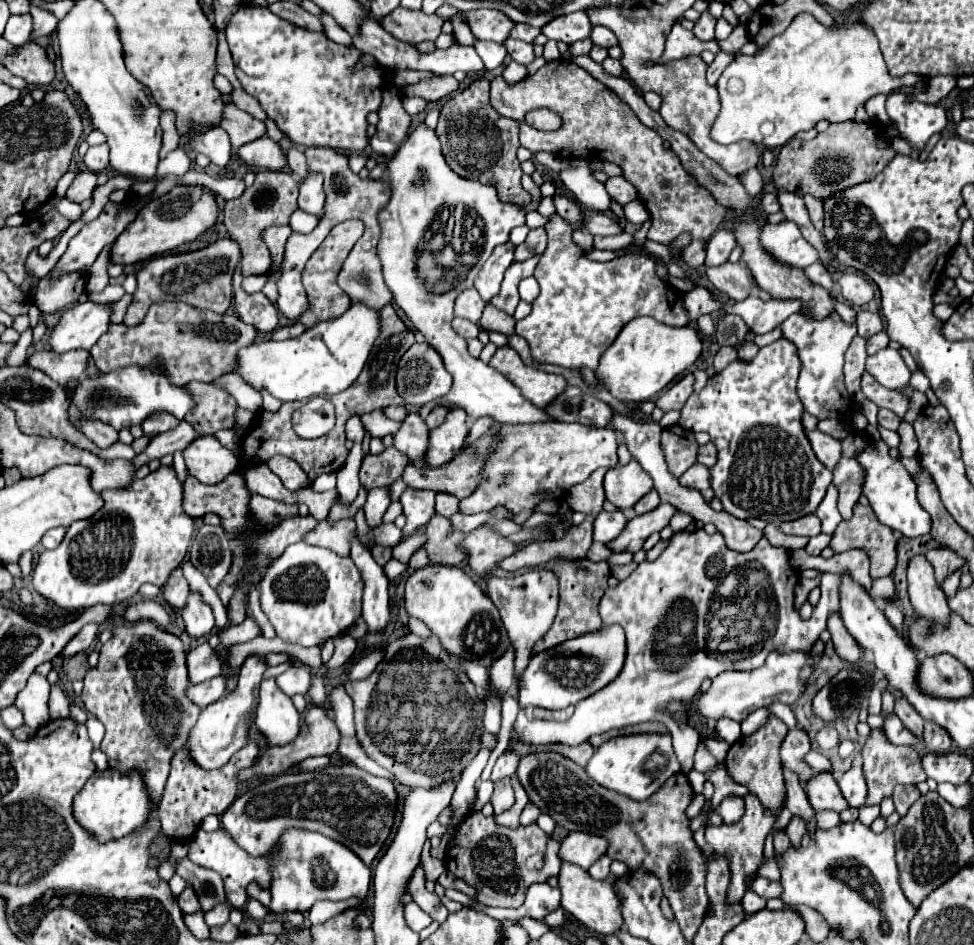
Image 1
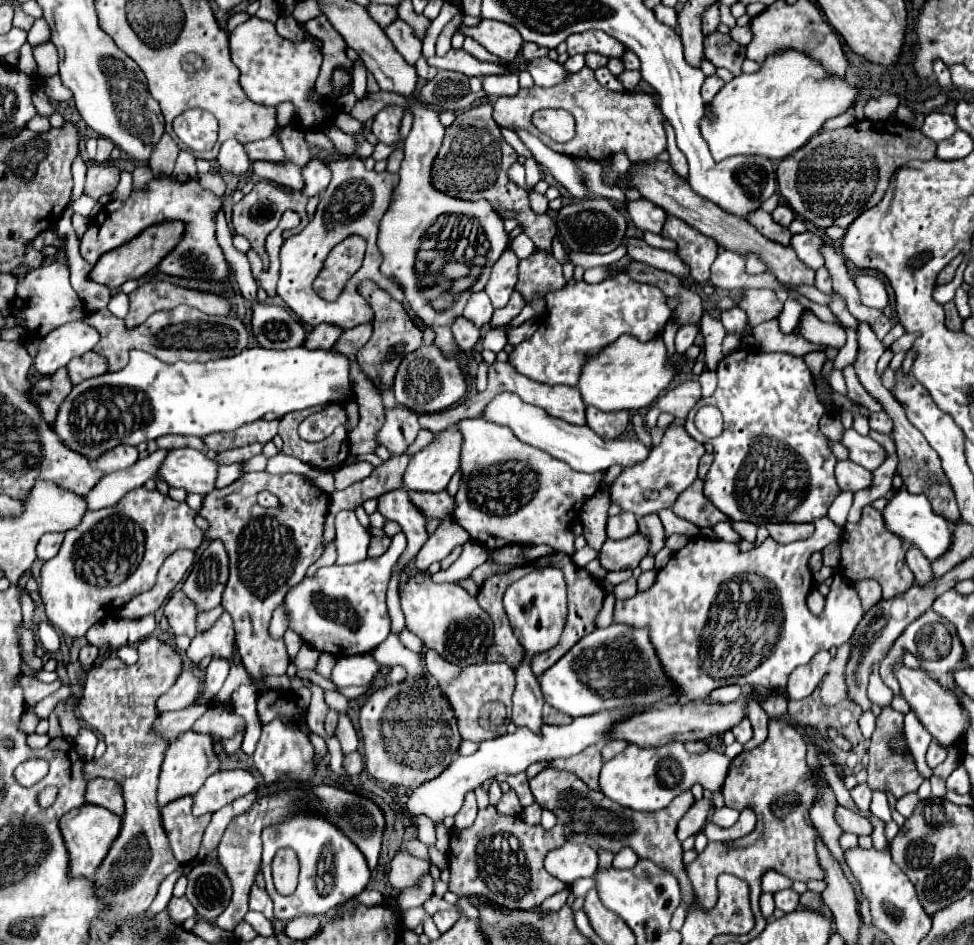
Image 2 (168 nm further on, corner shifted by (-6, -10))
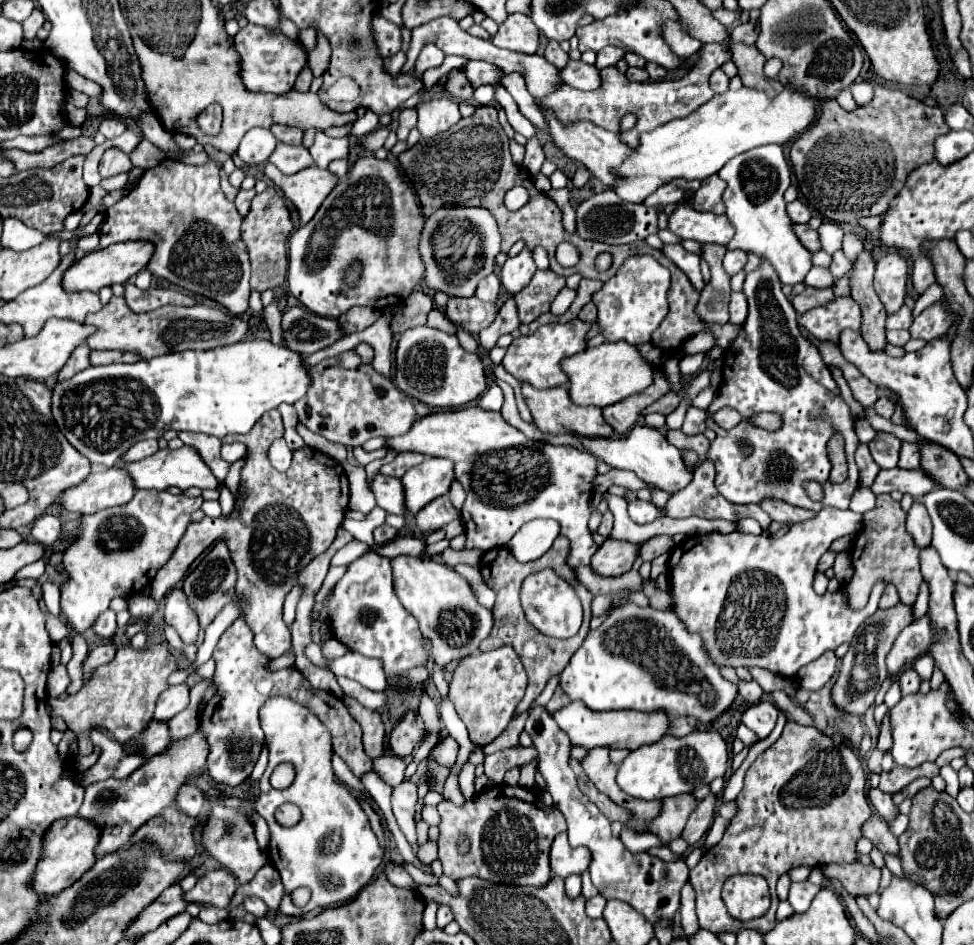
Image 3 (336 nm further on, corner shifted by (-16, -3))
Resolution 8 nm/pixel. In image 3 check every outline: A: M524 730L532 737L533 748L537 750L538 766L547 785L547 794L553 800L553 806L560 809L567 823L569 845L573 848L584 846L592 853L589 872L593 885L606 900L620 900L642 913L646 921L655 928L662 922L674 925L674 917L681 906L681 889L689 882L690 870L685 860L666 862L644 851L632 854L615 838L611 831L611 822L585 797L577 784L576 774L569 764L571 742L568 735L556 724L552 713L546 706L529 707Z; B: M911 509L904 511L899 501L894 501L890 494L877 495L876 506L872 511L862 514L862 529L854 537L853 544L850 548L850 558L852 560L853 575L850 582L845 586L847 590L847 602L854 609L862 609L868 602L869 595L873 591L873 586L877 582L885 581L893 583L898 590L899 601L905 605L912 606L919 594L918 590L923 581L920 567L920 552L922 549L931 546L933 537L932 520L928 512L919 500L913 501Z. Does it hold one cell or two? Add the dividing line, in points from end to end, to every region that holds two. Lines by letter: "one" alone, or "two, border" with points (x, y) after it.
A: one
B: two, border (907, 512), (905, 529), (915, 546), (920, 550)

